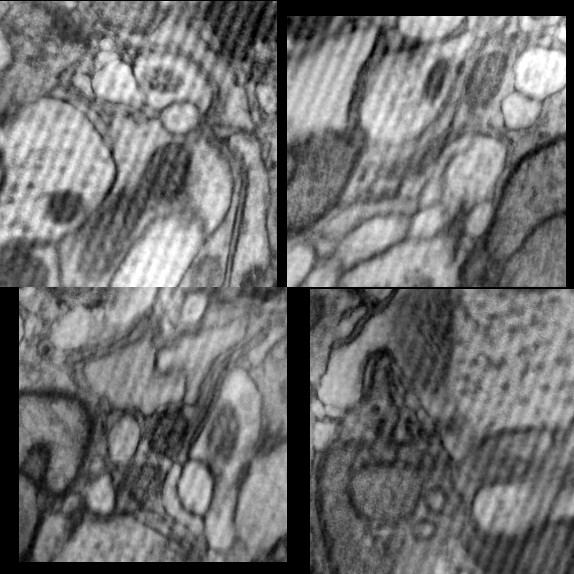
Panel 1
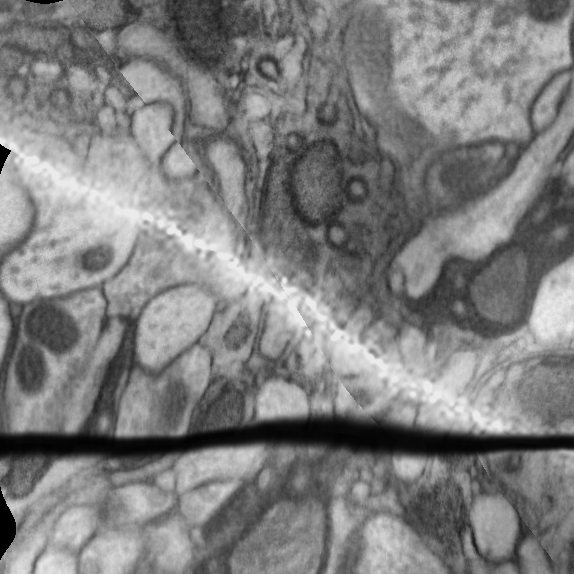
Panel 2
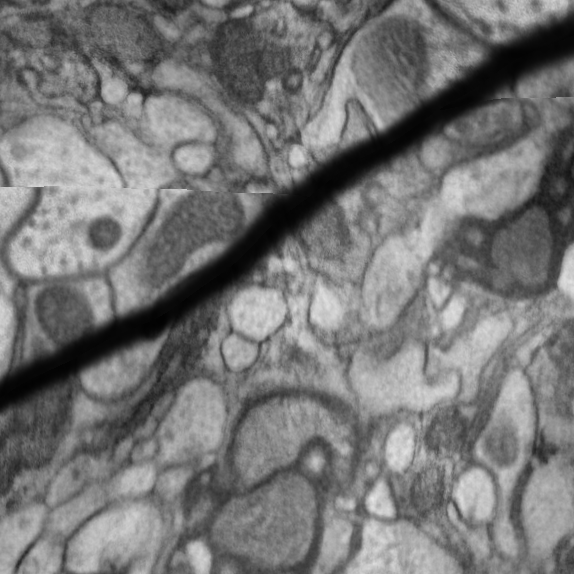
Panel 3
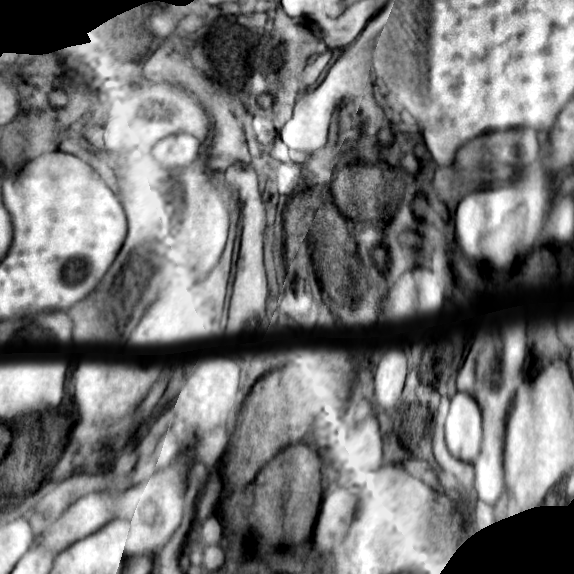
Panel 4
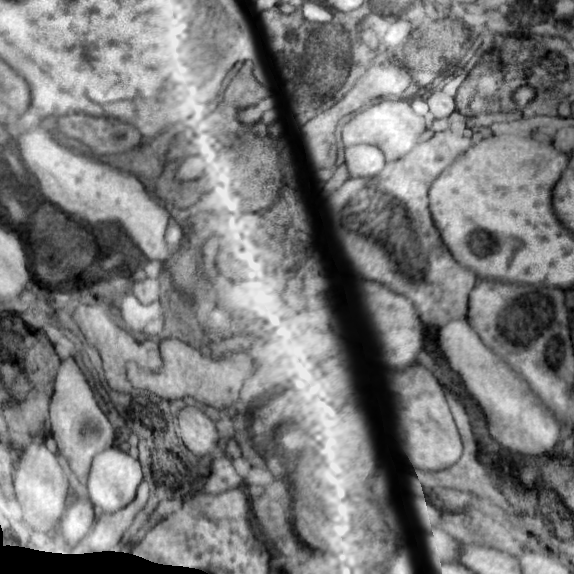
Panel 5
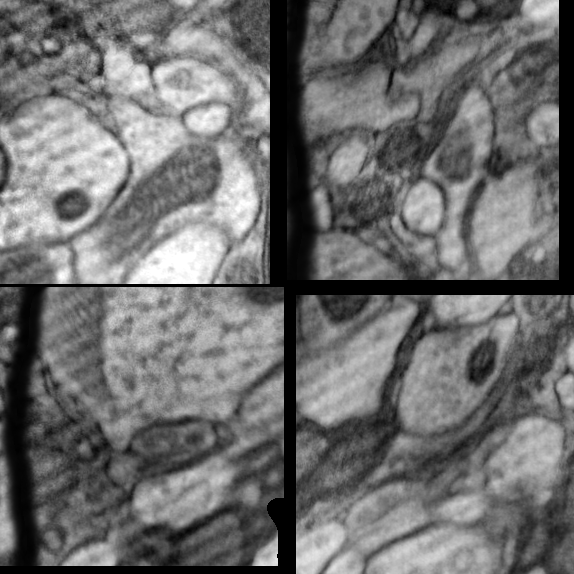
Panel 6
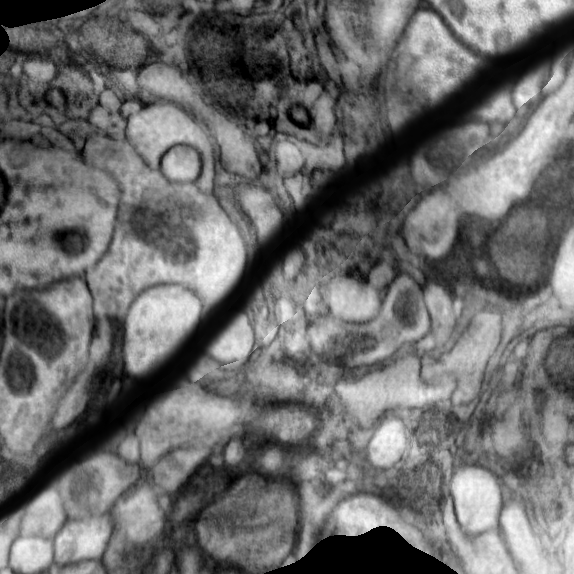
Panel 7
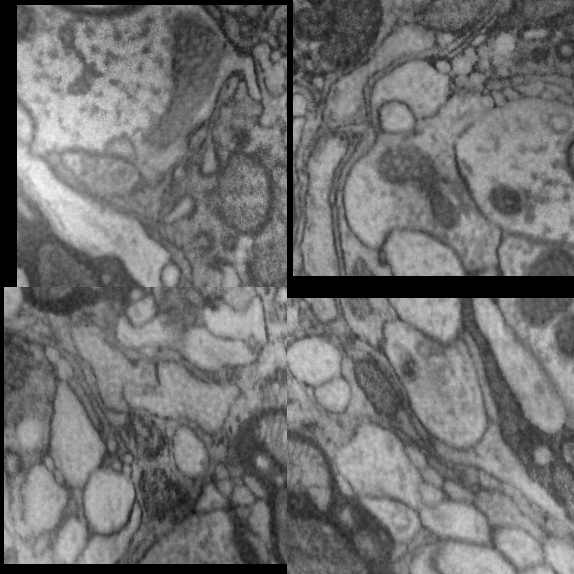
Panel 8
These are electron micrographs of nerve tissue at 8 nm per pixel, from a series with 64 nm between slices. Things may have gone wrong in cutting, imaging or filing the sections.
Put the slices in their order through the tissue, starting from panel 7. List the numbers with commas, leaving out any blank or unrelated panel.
7, 2, 8, 5, 3, 6, 4, 1

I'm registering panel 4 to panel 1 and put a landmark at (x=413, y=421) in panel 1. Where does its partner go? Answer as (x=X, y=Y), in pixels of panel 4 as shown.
(x=397, y=122)

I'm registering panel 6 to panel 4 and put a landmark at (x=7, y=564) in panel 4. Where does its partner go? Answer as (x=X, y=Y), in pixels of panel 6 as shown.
(x=320, y=561)

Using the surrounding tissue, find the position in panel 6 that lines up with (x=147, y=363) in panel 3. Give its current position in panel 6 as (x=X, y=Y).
(x=474, y=405)

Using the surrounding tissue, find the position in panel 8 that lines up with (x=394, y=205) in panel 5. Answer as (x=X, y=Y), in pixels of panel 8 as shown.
(x=424, y=159)

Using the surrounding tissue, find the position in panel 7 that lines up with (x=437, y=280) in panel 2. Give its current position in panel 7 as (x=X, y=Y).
(x=454, y=238)

